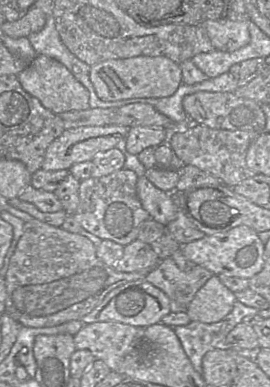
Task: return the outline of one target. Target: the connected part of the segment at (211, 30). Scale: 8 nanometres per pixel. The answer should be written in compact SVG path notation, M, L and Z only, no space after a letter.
M231 16L221 20L207 20L202 25L213 47L224 52L233 52L250 41L249 18Z

